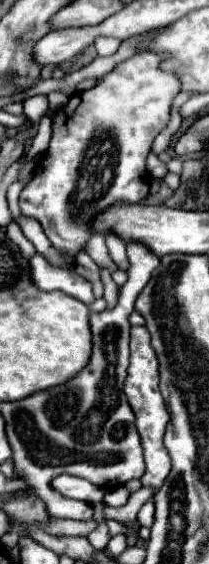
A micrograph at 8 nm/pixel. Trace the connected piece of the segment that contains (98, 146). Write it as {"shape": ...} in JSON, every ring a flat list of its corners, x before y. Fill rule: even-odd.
{"shape":[[147,49,135,53,131,59,119,63,111,73,107,73,93,89,71,95,67,105,57,109,53,115,53,135,49,149,39,161,31,183,19,195,19,207,25,217,33,217,41,223,45,235,59,251,75,255,91,237,91,219,113,205,115,201,139,203,149,195,149,173,145,169,147,155,155,135,167,127,169,109,177,97,179,77,161,69,161,53,151,53]]}

